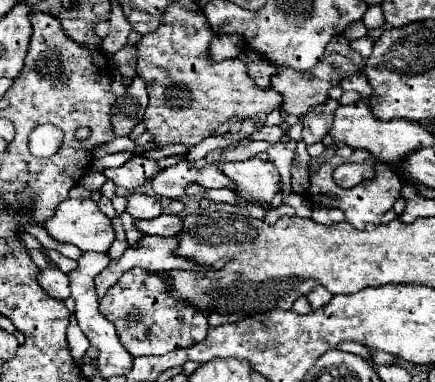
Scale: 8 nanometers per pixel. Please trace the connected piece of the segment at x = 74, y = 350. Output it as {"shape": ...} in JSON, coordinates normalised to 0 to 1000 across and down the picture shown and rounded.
{"shape":[[[163,825],[163,835],[159,835],[159,856],[154,856],[154,893],[159,893],[159,919],[163,919],[163,929],[168,929],[168,940],[172,940],[172,950],[191,950],[191,929],[195,929],[195,919],[200,919],[200,908],[205,908],[205,893],[200,893],[200,882],[182,866],[182,856],[177,856],[177,840],[172,840],[172,830]]]}

